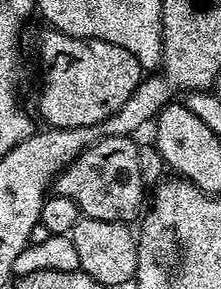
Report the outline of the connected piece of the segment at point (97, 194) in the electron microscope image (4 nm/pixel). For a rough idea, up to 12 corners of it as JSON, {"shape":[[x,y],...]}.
{"shape":[[91,144],[57,174],[86,219],[132,224],[147,195],[138,144]]}

